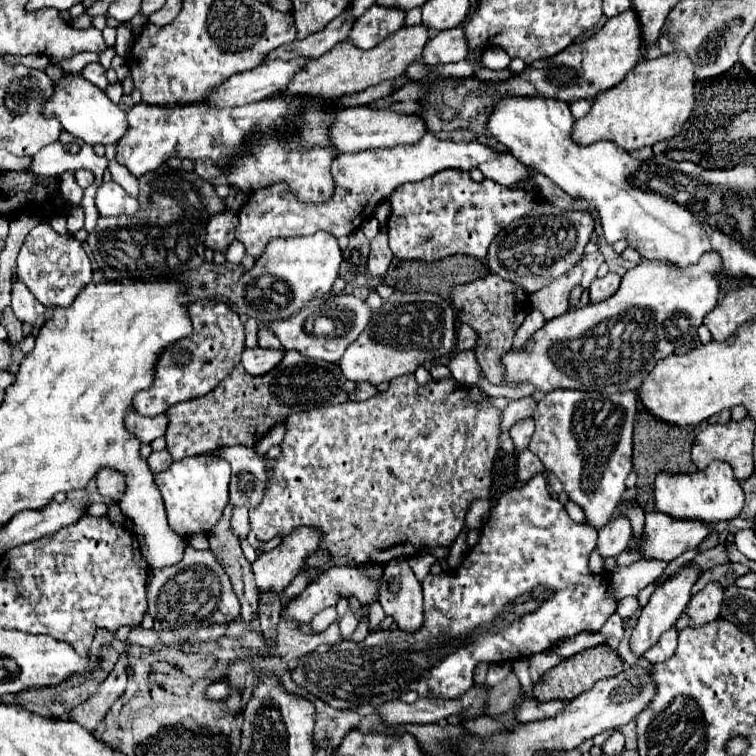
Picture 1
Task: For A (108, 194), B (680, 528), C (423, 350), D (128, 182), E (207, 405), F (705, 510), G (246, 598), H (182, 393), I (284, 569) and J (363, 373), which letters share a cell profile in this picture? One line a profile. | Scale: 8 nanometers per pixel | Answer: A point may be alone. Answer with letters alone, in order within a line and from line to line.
A
B
C J
D
E
F
G
H
I

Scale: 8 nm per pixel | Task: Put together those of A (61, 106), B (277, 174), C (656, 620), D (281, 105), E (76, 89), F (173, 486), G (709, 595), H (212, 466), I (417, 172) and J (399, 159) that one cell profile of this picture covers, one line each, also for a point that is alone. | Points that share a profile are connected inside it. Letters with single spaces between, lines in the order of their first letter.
A E
B D
C
F H
G
I J

